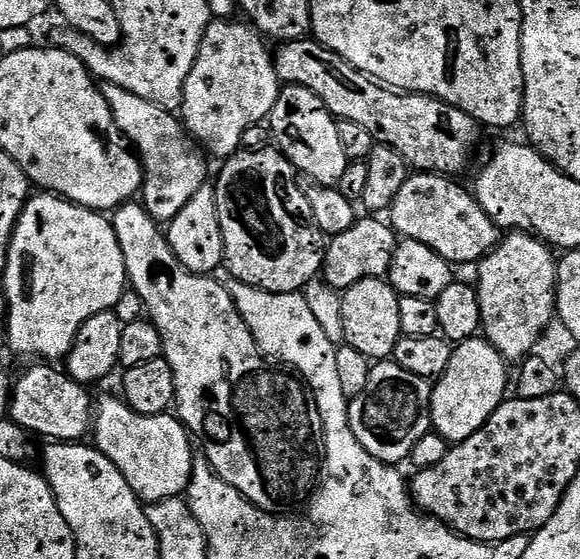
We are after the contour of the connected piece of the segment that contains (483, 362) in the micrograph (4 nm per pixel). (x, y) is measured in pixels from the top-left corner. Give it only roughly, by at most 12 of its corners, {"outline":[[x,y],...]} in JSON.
{"outline":[[484,337],[453,347],[432,429],[467,440],[506,401],[507,360]]}

